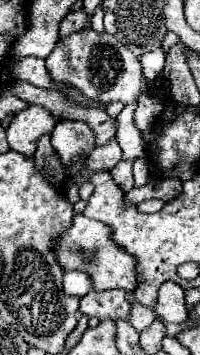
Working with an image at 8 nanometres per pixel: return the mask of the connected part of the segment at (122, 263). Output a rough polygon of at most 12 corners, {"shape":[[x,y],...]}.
{"shape":[[83,214],[57,240],[65,270],[95,290],[137,286],[135,258]]}

